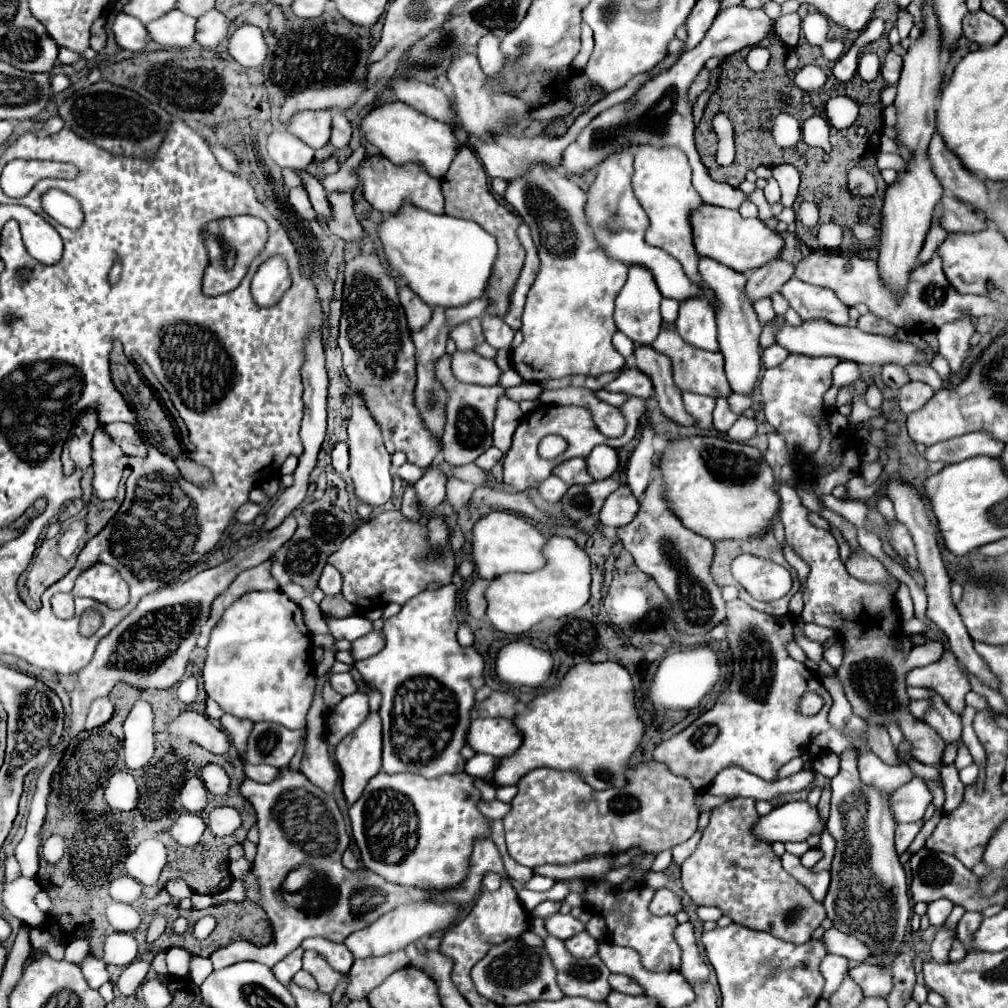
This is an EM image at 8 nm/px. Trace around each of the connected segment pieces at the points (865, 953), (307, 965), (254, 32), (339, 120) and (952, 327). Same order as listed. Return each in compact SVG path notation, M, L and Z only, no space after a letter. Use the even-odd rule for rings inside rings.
M837 928L825 930L821 942L825 944L827 954L839 954L839 956L845 956L845 958L855 960L855 962L863 962L871 956L869 948L863 942L859 942L855 936L839 932Z
M305 950L303 954L303 970L307 970L319 984L319 990L325 994L331 994L341 980L341 974L335 972L323 956L319 956L315 950Z
M241 26L229 36L229 54L245 68L259 68L267 58L267 44L257 26Z
M335 114L333 116L333 134L331 134L331 144L335 146L335 148L345 148L347 144L349 144L349 140L351 140L351 132L353 132L353 128L351 128L351 122L343 116L343 114Z
M957 320L953 324L945 324L937 330L939 336L939 354L949 362L951 372L959 372L967 354L969 354L969 340L973 336L971 320Z

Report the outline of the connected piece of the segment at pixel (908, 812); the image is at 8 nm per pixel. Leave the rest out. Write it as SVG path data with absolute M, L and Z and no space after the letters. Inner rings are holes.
M913 778L911 782L897 788L891 796L891 810L897 822L917 822L923 818L933 794L923 778Z

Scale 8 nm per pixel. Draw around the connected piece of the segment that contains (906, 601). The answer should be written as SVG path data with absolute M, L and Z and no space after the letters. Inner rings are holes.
M901 584L901 588L899 588L899 592L897 592L895 600L897 600L899 616L903 618L903 622L905 622L905 620L915 618L915 614L913 614L913 602L911 602L911 596L909 596L909 588L907 588L905 584Z

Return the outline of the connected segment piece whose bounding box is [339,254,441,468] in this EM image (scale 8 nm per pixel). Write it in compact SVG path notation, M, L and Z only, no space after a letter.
M357 254L345 264L339 348L343 350L343 366L349 382L365 396L369 410L383 430L387 450L391 454L401 450L407 454L407 462L427 468L433 462L433 452L441 450L441 444L427 432L413 402L415 346L397 298L397 282L377 254Z

